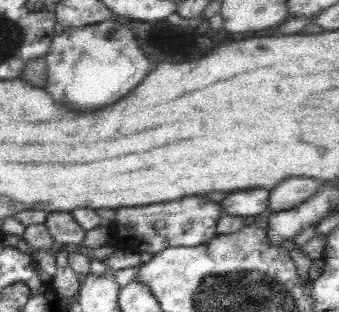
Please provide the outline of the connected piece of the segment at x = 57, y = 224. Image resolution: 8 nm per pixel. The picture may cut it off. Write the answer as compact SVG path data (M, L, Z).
M48 212L42 223L48 229L56 248L71 242L82 246L85 230L80 228L69 212Z

